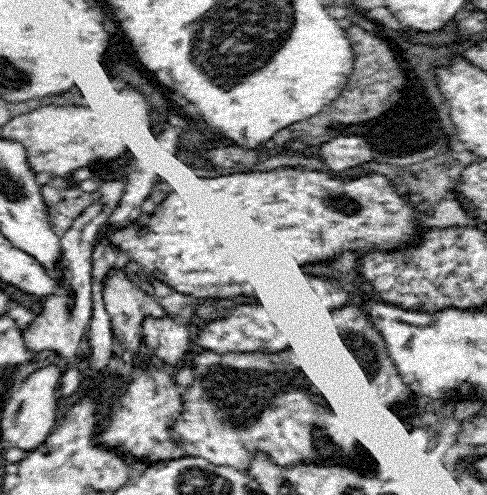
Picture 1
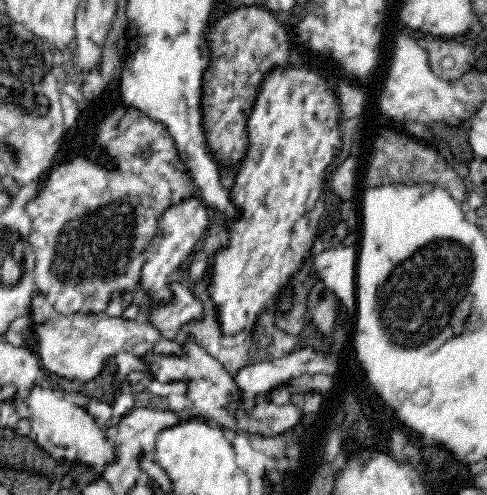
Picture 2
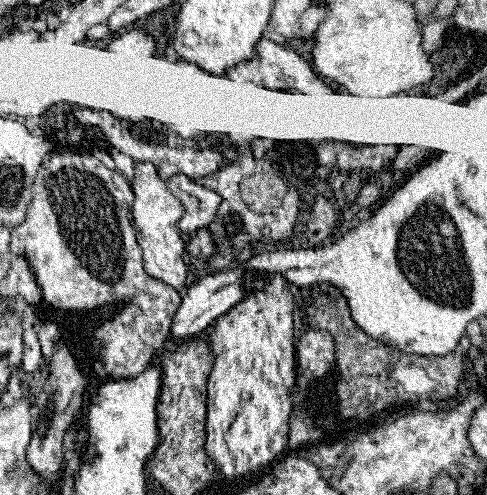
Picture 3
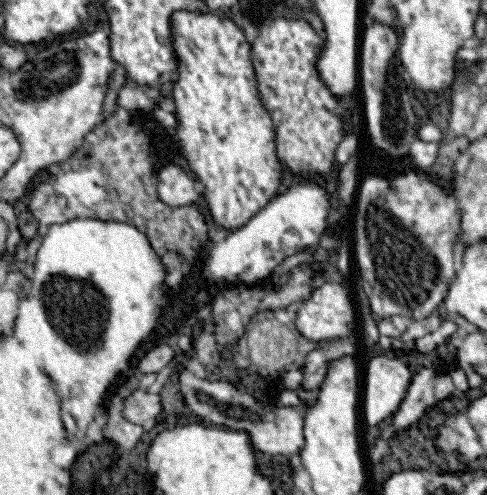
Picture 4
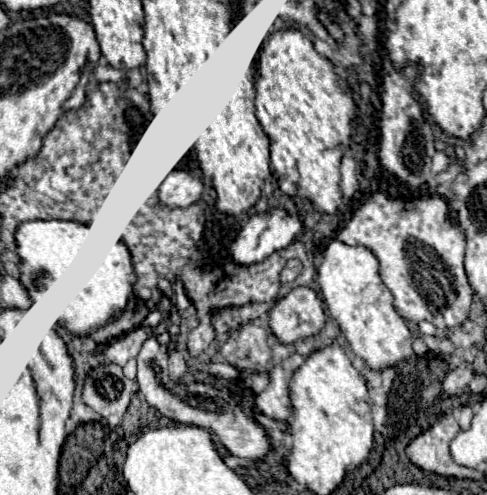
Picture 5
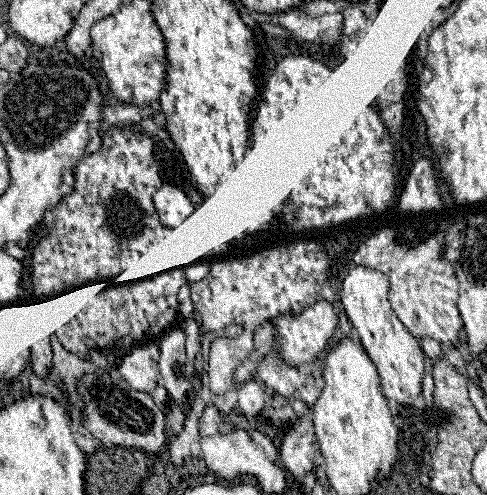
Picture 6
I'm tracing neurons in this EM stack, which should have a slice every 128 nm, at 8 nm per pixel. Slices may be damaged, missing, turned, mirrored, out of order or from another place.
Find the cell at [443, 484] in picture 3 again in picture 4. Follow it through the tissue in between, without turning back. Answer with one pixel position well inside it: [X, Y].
[11, 56]

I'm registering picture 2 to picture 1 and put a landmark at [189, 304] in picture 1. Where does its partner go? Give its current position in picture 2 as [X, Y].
[193, 284]

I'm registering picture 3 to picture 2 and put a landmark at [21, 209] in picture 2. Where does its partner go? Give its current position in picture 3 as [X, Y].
[15, 240]

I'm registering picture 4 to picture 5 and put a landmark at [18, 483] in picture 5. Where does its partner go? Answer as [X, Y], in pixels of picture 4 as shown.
[35, 490]

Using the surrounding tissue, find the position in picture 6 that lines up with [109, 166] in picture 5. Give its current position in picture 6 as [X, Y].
[136, 200]

